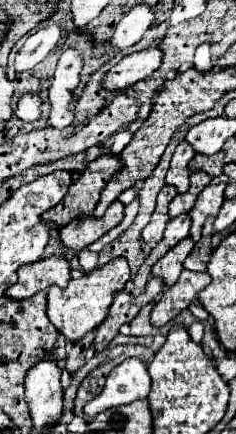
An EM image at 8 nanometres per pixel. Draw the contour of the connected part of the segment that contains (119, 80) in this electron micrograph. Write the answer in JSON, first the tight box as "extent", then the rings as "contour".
{"extent":[103,45,161,91],"contour":[[[153,45],[149,49],[131,53],[113,65],[103,77],[103,89],[123,91],[141,79],[147,79],[161,65],[161,51]]]}

